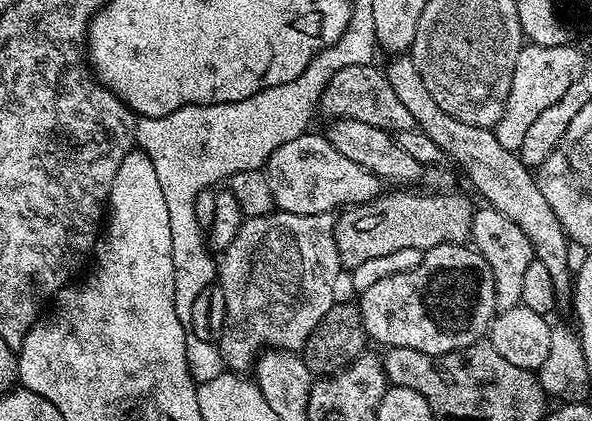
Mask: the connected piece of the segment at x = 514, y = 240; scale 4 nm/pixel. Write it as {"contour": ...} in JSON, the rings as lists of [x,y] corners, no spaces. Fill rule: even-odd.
{"contour":[[[481,205],[473,212],[471,221],[471,243],[487,261],[494,279],[494,301],[498,312],[506,311],[512,307],[521,306],[523,297],[523,276],[527,265],[531,265],[534,258],[532,243],[528,240],[526,233],[519,229],[497,209]]]}

